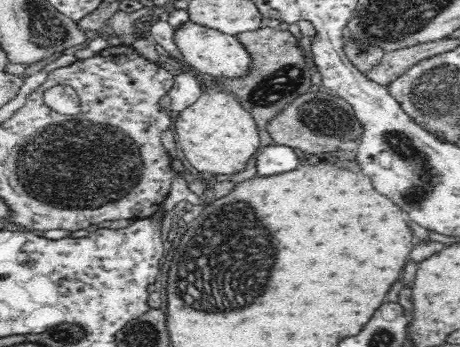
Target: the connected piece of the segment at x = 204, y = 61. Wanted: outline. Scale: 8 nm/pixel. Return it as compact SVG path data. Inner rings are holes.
M187 21L179 27L175 27L173 41L181 50L183 66L195 69L197 72L207 73L216 78L245 78L253 69L250 52L246 50L236 36L225 34L209 27L197 26L196 23Z

